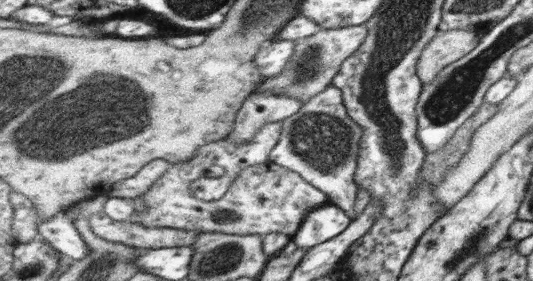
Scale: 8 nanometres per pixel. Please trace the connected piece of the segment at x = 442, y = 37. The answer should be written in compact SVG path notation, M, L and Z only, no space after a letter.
M444 31L434 35L434 43L422 51L422 59L418 59L418 75L422 75L422 87L430 85L442 69L450 63L456 63L480 43L480 33L472 31Z

